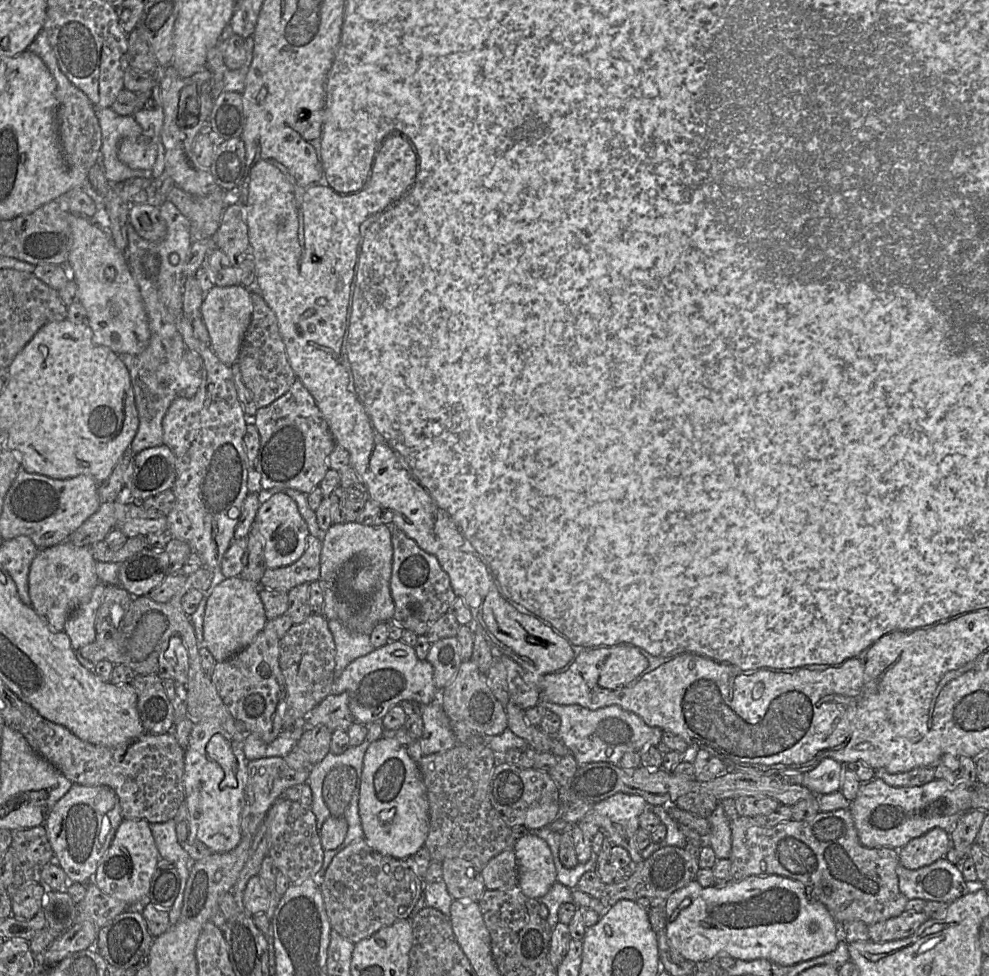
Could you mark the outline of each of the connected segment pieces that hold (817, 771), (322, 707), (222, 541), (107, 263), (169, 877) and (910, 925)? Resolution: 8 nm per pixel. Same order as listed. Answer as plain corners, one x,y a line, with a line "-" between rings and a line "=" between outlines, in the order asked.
824,758
814,769
804,774
803,784
815,796
833,793
841,788
843,765
832,758
=
346,692
329,694
305,718
305,728
325,725
332,731
347,731
353,723
=
183,312
176,319
176,327
186,349
198,353
202,358
202,381
193,397
176,397
162,420
163,443
173,452
176,465
176,478
172,486
176,500
174,508
166,516
167,534
169,537
188,543
201,558
202,567
219,573
222,557
234,540
234,531
241,514
241,507
249,493
248,467
243,445
247,423
237,397
230,365
222,363
211,347
195,336
191,321
184,316
=
68,211
68,222
72,245
67,267
77,285
78,301
85,308
92,341
116,354
139,354
145,349
150,332
140,291
123,253
115,246
110,233
95,220
=
160,859
151,879
149,901
156,908
169,912
179,891
179,875
169,861
=
904,911
896,917
868,925
869,941
883,943
907,938
928,919
923,911

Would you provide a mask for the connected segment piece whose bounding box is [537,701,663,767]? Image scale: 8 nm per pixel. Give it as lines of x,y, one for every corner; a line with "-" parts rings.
543,701
537,706
542,706
560,717
560,727
555,737
570,750
578,767
593,762
618,765
626,752
639,752
646,747
662,746
661,728
646,725
638,715
616,705
590,710
578,704
558,705

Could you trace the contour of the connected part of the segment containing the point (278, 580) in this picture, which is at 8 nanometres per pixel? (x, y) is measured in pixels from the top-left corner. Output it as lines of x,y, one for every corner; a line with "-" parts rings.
308,535
307,546
302,556
294,563
279,568
266,568
261,588
289,591
303,583
319,581
322,541

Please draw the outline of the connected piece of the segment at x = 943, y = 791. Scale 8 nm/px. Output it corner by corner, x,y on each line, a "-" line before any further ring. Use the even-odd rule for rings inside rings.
874,777
868,782
861,782
856,798
850,802
849,810
862,845
899,850
911,839
935,827
951,830
956,821
971,810
973,788
954,786
939,779
921,786
894,787

